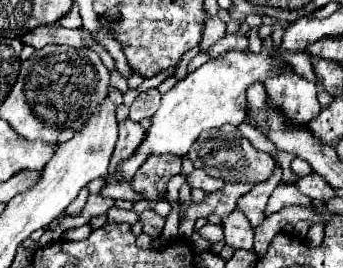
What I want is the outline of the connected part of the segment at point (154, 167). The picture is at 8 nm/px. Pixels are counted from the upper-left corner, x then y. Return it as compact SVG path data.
M150 155L130 181L132 189L146 201L160 201L166 193L168 181L182 173L182 157L178 155Z

